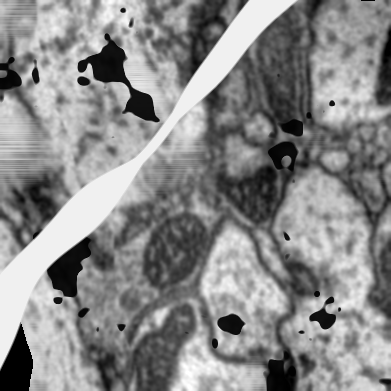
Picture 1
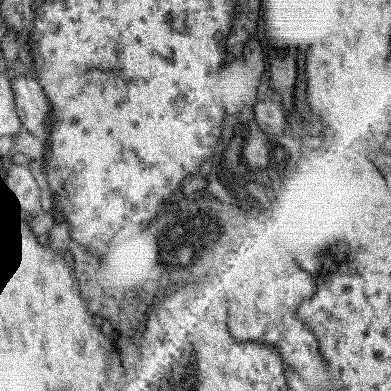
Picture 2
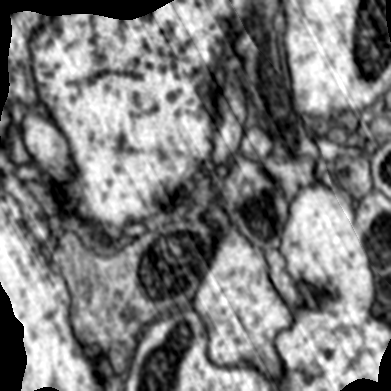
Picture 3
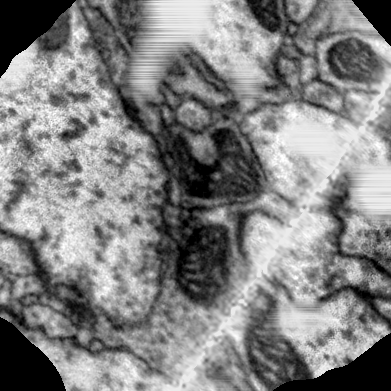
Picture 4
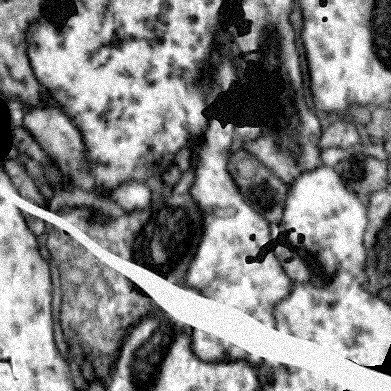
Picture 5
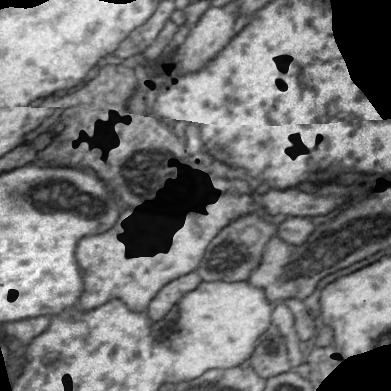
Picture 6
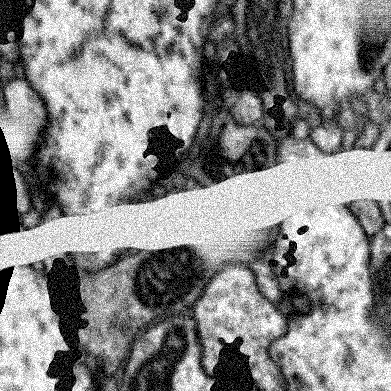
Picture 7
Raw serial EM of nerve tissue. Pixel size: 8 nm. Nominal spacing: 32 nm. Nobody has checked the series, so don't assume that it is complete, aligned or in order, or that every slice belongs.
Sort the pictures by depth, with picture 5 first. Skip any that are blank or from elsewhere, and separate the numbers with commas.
5, 6, 3, 1, 7, 4, 2

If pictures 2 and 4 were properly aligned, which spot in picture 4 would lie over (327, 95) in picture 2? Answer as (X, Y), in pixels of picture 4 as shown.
(224, 61)

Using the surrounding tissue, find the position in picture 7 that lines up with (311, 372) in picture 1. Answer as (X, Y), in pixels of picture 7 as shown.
(305, 390)

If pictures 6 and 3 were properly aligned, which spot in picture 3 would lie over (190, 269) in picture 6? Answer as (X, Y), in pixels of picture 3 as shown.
(265, 257)

